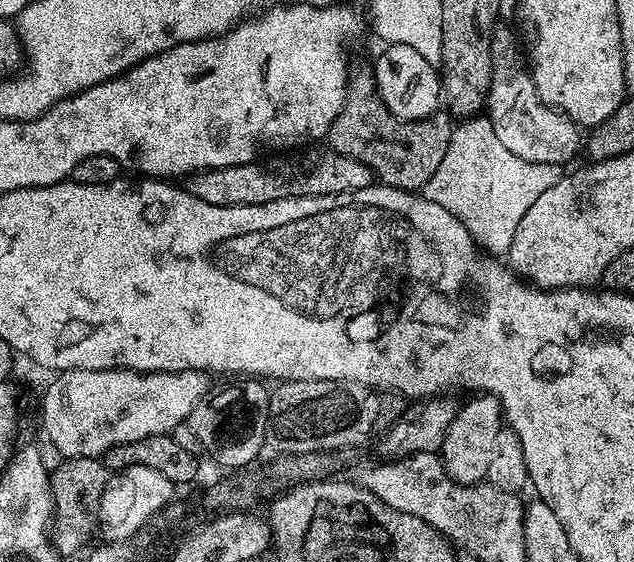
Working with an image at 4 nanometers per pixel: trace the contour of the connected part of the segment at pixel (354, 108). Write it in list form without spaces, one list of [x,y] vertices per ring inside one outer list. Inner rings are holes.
[[[360,61],[348,66],[348,86],[342,111],[338,111],[338,119],[334,119],[330,127],[326,145],[350,159],[361,161],[372,170],[375,180],[381,185],[420,191],[446,156],[453,128],[453,118],[444,111],[437,111],[421,121],[403,121],[395,117],[380,97],[375,68],[369,62],[367,65]]]

